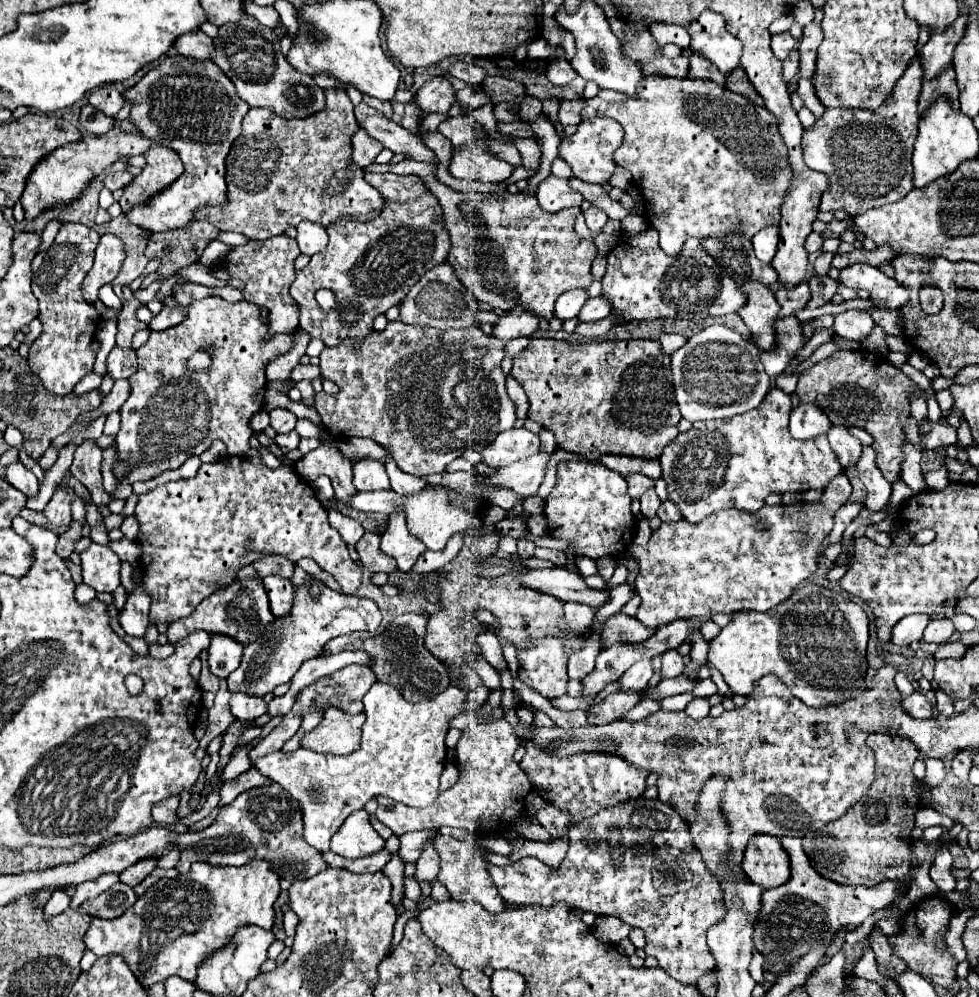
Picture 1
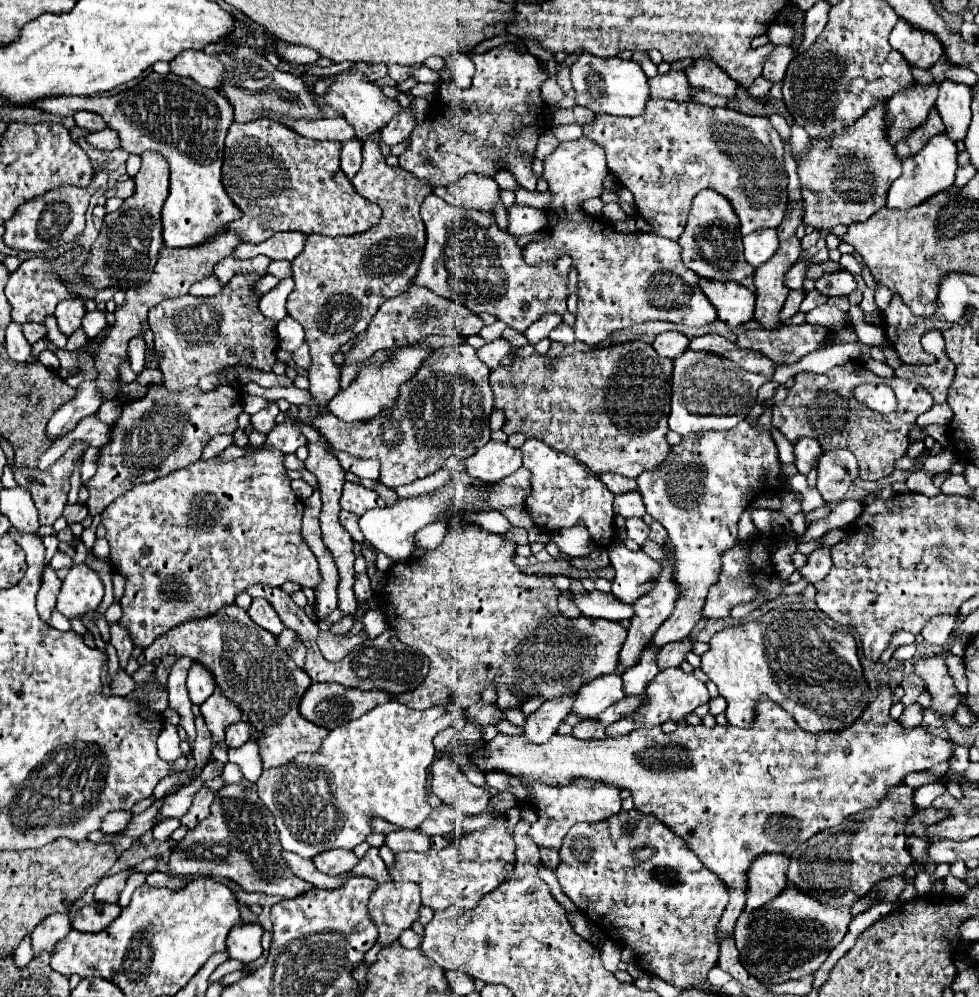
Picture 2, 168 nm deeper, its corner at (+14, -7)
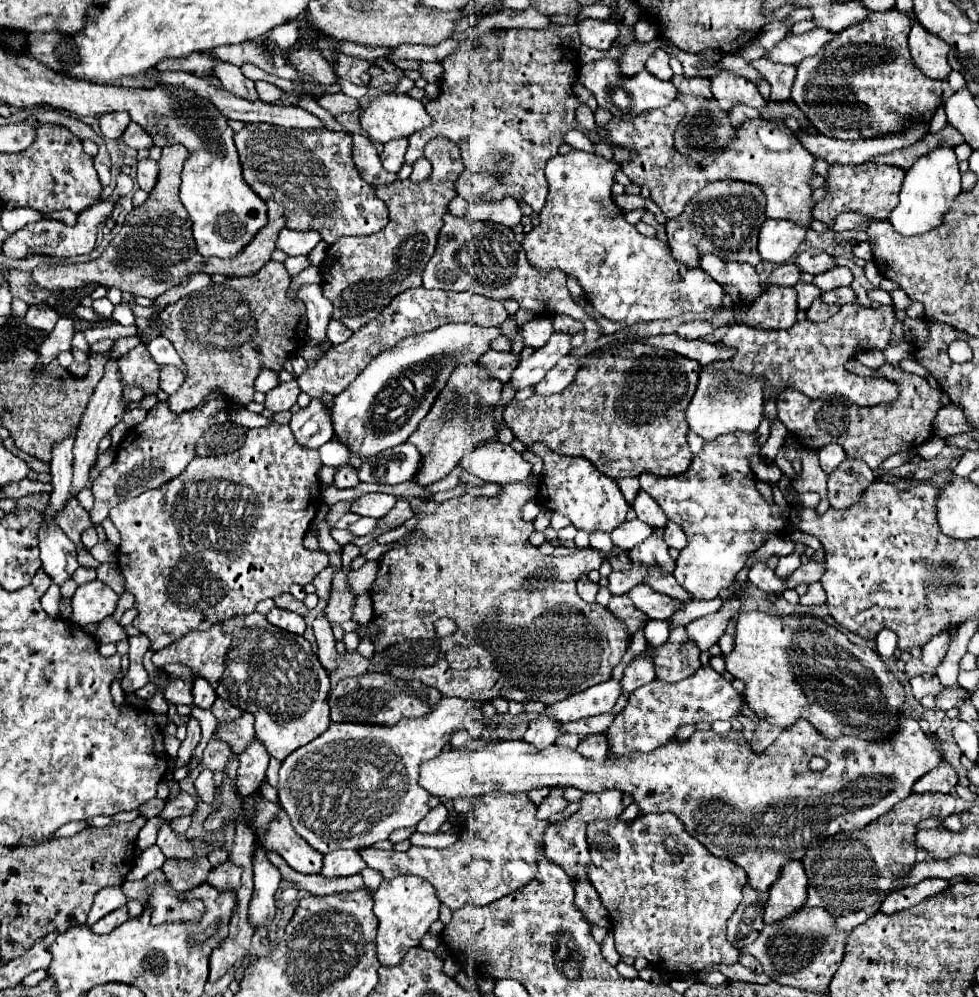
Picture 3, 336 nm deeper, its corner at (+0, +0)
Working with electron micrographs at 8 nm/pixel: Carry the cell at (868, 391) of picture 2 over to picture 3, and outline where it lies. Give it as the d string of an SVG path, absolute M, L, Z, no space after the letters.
M843 305L829 321L797 321L791 329L785 331L763 331L735 323L719 341L721 345L735 347L735 357L727 361L713 361L711 365L705 365L705 369L735 369L747 375L767 377L767 393L763 393L765 399L777 399L781 391L793 387L809 399L841 395L855 405L871 407L877 403L890 403L899 395L896 383L881 377L859 377L855 373L849 373L845 369L845 363L859 351L887 349L893 323L893 307L867 309L861 305Z

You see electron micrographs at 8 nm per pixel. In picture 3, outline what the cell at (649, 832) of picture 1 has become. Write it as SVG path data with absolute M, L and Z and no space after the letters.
M673 813L643 815L631 823L619 819L591 821L587 825L587 842L591 857L589 881L597 889L605 909L611 913L611 929L619 955L645 957L649 963L655 963L653 967L657 969L683 975L695 975L697 971L719 963L735 965L739 961L739 949L727 941L727 919L741 903L747 875L729 859L711 855L683 829Z

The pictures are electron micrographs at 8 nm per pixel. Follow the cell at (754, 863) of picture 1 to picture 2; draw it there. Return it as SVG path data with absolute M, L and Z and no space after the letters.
M767 854L753 860L753 868L749 868L749 892L745 892L745 908L749 908L749 912L767 904L787 886L787 866L789 858L783 854Z

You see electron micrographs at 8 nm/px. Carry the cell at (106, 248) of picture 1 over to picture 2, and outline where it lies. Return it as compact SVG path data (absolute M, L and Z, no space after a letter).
M71 296L57 304L55 318L61 332L65 332L67 336L71 336L81 326L83 316L85 316L85 298L81 296Z

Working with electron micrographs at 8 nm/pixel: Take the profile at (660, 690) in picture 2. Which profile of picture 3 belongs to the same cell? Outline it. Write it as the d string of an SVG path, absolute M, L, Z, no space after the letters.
M707 665L683 681L663 683L655 679L643 685L641 689L637 689L635 693L631 693L627 707L613 719L605 735L615 755L627 757L627 753L633 753L633 751L649 753L665 745L667 741L673 741L679 727L695 725L701 721L711 723L715 719L729 721L741 715L745 705L747 703L743 701L743 695L737 693L733 685L723 679L723 675L719 675L715 669Z

